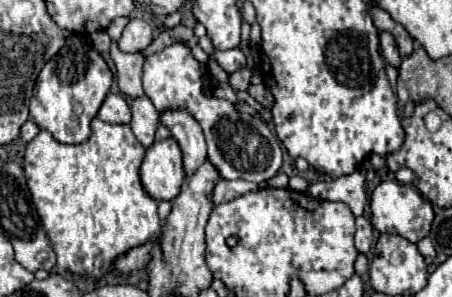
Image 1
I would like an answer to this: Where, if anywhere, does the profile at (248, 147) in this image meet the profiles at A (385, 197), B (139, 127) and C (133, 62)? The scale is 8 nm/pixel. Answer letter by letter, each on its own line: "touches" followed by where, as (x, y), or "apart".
A: apart
B: touches (152, 103)
C: touches (141, 77)

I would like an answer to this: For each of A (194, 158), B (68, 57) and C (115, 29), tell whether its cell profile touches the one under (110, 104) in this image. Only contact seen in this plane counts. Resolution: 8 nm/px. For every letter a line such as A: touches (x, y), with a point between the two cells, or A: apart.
A: apart
B: touches (101, 104)
C: apart

